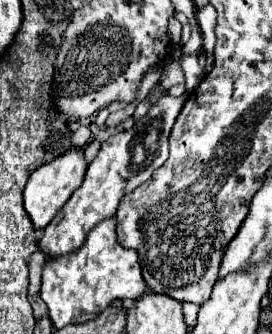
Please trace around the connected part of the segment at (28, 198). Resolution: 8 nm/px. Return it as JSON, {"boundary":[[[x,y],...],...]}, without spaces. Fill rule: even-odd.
{"boundary":[[[70,148],[70,152],[64,152],[62,156],[56,156],[56,160],[40,166],[26,182],[24,188],[24,208],[32,218],[32,224],[36,230],[42,230],[50,224],[50,220],[56,216],[56,212],[68,202],[72,192],[82,184],[86,174],[86,158],[84,152],[78,148]]]}

